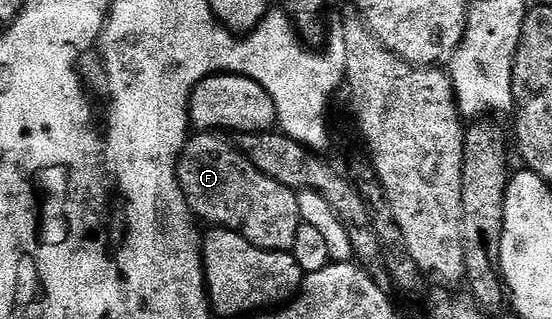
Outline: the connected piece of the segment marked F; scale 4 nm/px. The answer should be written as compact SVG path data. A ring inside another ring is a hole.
M196 132L184 144L176 163L176 177L180 180L180 191L184 193L184 200L188 203L189 210L201 223L209 222L212 228L223 228L238 232L246 240L264 250L291 251L294 240L298 236L298 228L302 225L300 209L296 199L297 191L278 184L278 180L270 180L239 149L236 150L219 133Z

